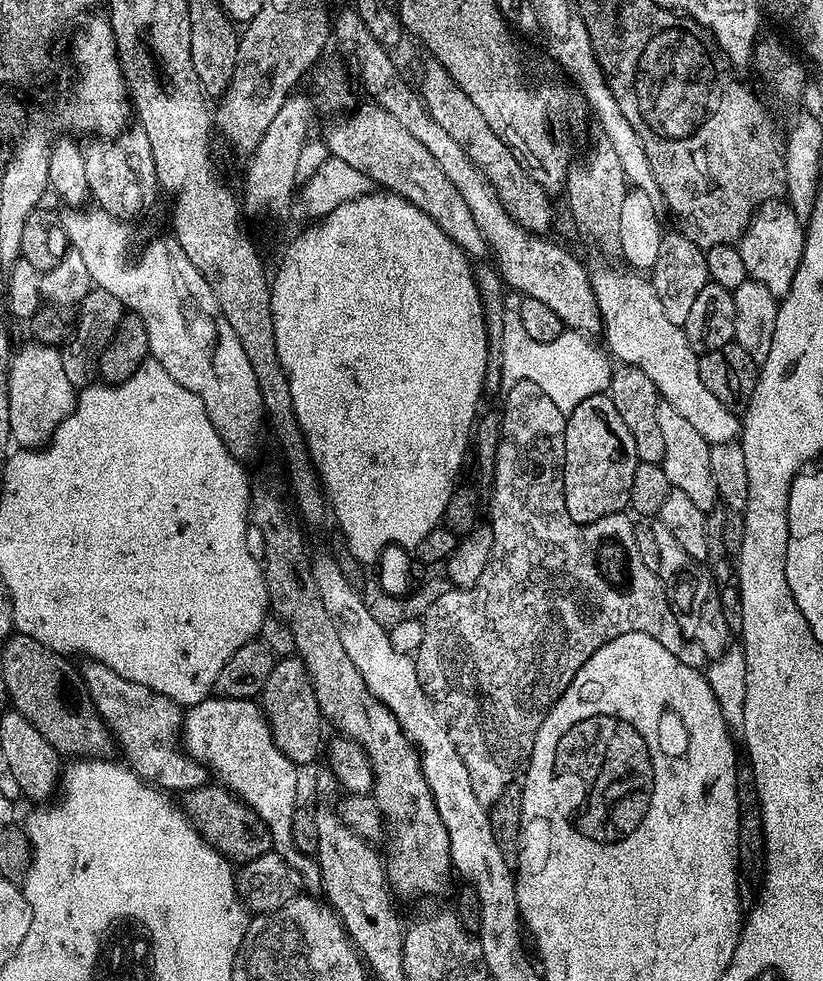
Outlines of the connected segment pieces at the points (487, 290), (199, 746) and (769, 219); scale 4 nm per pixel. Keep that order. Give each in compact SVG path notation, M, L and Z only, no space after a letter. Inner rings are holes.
M477 267L475 273L476 285L480 287L484 303L484 321L488 327L488 367L496 370L500 364L503 391L512 389L518 381L528 380L566 414L586 398L607 393L614 366L602 348L596 348L587 335L571 330L564 331L551 342L535 341L522 325L521 293L512 289L505 291L495 267ZM499 340L500 348L496 345Z
M212 694L207 700L195 701L189 708L192 709L184 712L182 725L184 751L266 822L272 851L298 873L301 885L309 893L319 893L322 874L315 856L307 856L294 846L294 814L298 807L296 799L300 796L301 769L278 750L263 707L256 700L235 700Z
M780 200L761 204L753 211L752 220L738 241L742 262L746 265L749 277L762 282L762 286L766 286L766 290L778 298L787 294L800 265L805 231L801 217L796 215L791 204Z

